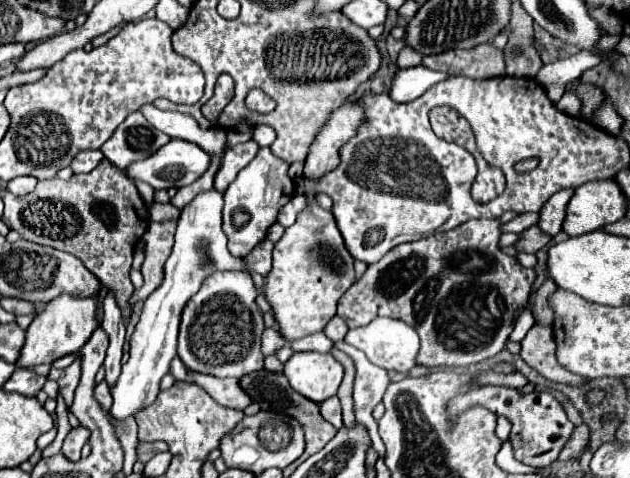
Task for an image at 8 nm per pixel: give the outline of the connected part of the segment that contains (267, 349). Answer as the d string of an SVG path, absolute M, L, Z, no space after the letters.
M266 329L262 333L262 353L264 355L274 355L284 345L286 345L286 339L280 337L280 331L278 329Z

